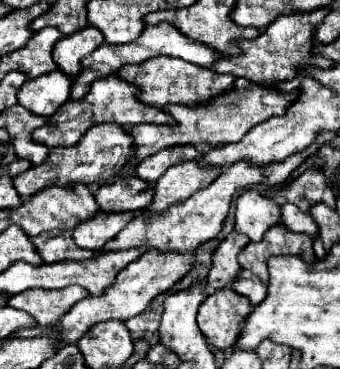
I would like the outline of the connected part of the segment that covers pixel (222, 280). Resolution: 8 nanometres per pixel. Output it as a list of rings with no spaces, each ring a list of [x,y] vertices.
[[[235,230],[219,244],[213,254],[213,266],[209,272],[209,286],[213,290],[229,288],[233,280],[237,280],[237,272],[241,272],[237,254],[241,252],[241,248],[245,248],[245,244],[249,244],[249,238]]]

